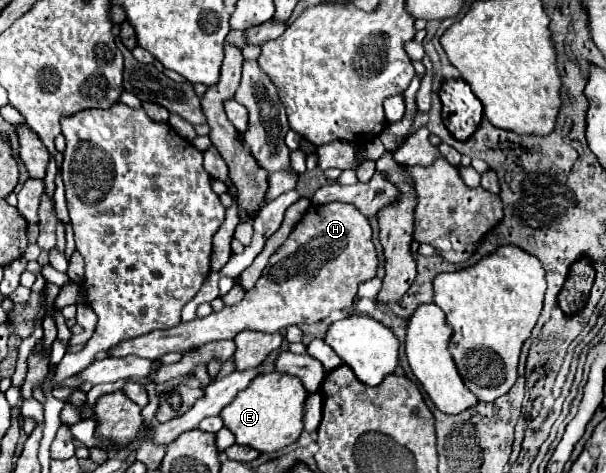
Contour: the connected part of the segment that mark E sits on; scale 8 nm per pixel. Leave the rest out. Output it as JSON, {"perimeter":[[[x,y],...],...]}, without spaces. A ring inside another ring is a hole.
{"perimeter":[[[273,371],[255,377],[219,415],[239,445],[253,447],[259,453],[275,453],[295,443],[303,431],[303,395],[307,395],[307,391],[299,381]]]}

